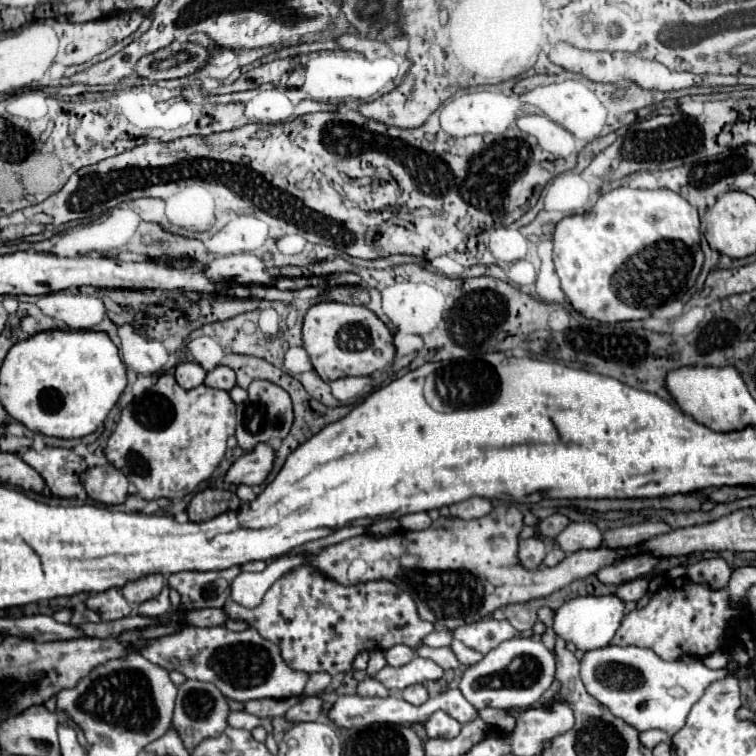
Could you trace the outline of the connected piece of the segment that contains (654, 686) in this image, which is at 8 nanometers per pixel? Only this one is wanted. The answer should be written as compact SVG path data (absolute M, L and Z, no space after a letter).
M607 645L587 651L581 661L581 679L585 689L609 711L627 721L639 733L645 729L663 729L675 735L683 725L695 701L713 683L729 675L727 669L711 671L701 659L665 661L655 651L645 647L615 647Z

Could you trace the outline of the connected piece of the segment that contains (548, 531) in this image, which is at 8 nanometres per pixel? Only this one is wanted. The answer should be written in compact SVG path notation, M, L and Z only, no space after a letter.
M553 513L553 515L545 517L543 521L539 521L537 531L539 531L543 537L557 537L567 525L569 525L569 519L567 519L565 515Z

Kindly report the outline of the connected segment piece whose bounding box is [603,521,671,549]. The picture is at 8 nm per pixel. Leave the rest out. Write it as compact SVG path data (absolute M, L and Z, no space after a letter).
M645 521L637 525L623 525L619 529L605 531L603 547L631 547L641 541L647 541L651 537L657 537L661 533L669 533L671 527L663 521Z

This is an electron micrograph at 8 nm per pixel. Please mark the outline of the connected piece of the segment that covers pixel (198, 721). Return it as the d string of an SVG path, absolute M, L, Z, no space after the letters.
M187 679L183 685L179 685L179 693L175 699L173 727L181 735L187 749L197 747L207 737L221 735L223 729L227 727L227 715L229 715L227 699L223 697L223 693L219 693L219 689L215 689L215 685L195 679Z

